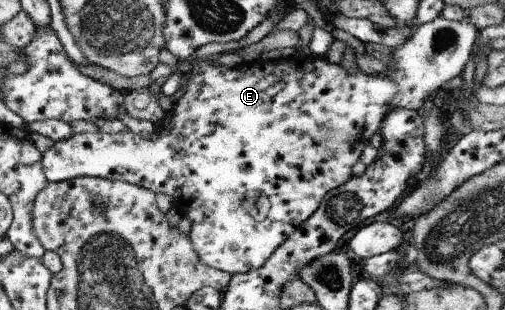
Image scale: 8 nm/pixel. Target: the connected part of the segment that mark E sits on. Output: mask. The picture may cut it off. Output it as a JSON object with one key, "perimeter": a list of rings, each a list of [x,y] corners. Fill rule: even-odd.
{"perimeter":[[[441,16],[437,17],[434,21],[431,21],[427,24],[419,24],[419,27],[417,27],[417,31],[413,33],[413,35],[401,46],[398,48],[393,49],[393,53],[391,53],[391,63],[387,65],[389,67],[389,72],[385,75],[377,75],[376,77],[372,77],[371,75],[363,74],[363,72],[359,71],[358,73],[355,73],[354,75],[348,74],[341,65],[336,65],[335,63],[331,63],[328,61],[325,56],[324,57],[313,57],[311,55],[307,54],[301,54],[300,52],[295,53],[293,57],[276,57],[275,59],[271,59],[270,61],[266,61],[263,59],[253,59],[253,61],[249,61],[248,63],[244,63],[239,67],[223,67],[223,65],[213,65],[212,59],[207,59],[207,61],[197,61],[195,63],[194,68],[192,69],[192,72],[189,73],[188,76],[186,76],[186,90],[185,93],[178,99],[176,102],[176,106],[174,107],[174,115],[170,118],[168,117],[168,114],[165,114],[164,117],[159,119],[155,123],[155,133],[150,138],[144,138],[140,135],[134,134],[131,130],[127,132],[121,132],[118,134],[108,134],[103,132],[93,132],[93,133],[76,133],[73,134],[69,139],[61,140],[58,142],[55,142],[45,153],[43,153],[43,157],[41,157],[41,165],[43,165],[43,173],[45,173],[45,178],[48,179],[49,182],[57,182],[60,181],[67,181],[75,179],[76,177],[83,177],[83,176],[95,176],[100,178],[105,178],[108,180],[121,180],[122,182],[127,182],[136,186],[144,187],[145,189],[151,190],[155,193],[165,193],[165,195],[171,195],[171,197],[174,197],[174,204],[175,206],[178,206],[180,208],[181,214],[187,216],[190,219],[190,222],[192,223],[190,227],[190,232],[188,233],[190,235],[190,240],[192,241],[193,247],[195,248],[195,251],[197,252],[197,255],[199,256],[199,259],[201,260],[202,264],[208,265],[211,268],[215,268],[227,273],[233,274],[240,274],[240,273],[247,273],[249,270],[260,268],[265,261],[267,261],[267,258],[286,240],[286,237],[289,237],[294,230],[296,230],[301,224],[304,223],[306,219],[309,219],[311,215],[313,215],[313,212],[319,207],[319,204],[321,203],[321,200],[324,199],[325,195],[329,193],[332,189],[335,189],[336,187],[339,187],[342,183],[345,183],[351,176],[351,167],[357,163],[357,160],[360,159],[361,152],[364,151],[364,147],[369,144],[369,140],[375,133],[378,133],[380,131],[380,127],[382,124],[382,121],[384,120],[384,117],[386,116],[386,113],[391,108],[407,108],[408,110],[418,110],[425,107],[425,105],[430,102],[434,98],[438,98],[441,93],[449,88],[449,80],[453,79],[456,75],[462,76],[463,68],[469,61],[469,57],[472,56],[472,54],[475,52],[475,47],[478,43],[478,33],[479,30],[471,21],[469,21],[469,17],[465,16],[463,19],[459,19],[459,21],[453,21],[453,20],[447,20],[442,18]],[[247,191],[259,191],[259,193],[263,193],[263,195],[267,195],[267,199],[273,199],[273,203],[271,203],[271,207],[269,207],[269,213],[267,213],[267,217],[265,217],[265,223],[261,221],[255,221],[249,213],[245,213],[243,209],[241,209],[241,201],[245,199],[245,193]]]}

